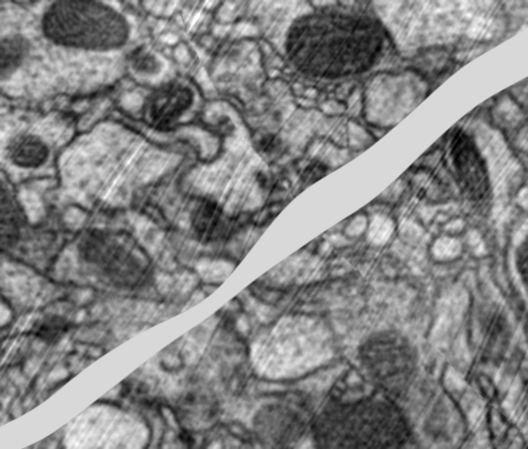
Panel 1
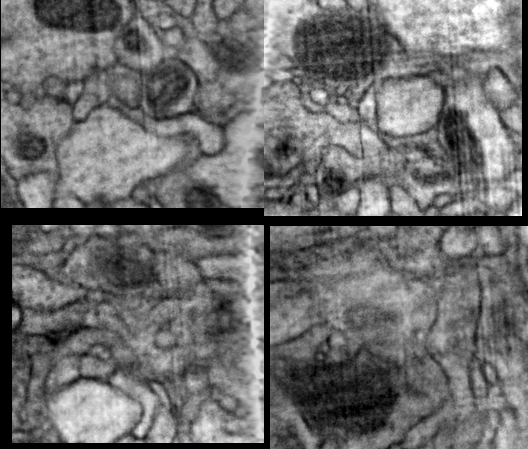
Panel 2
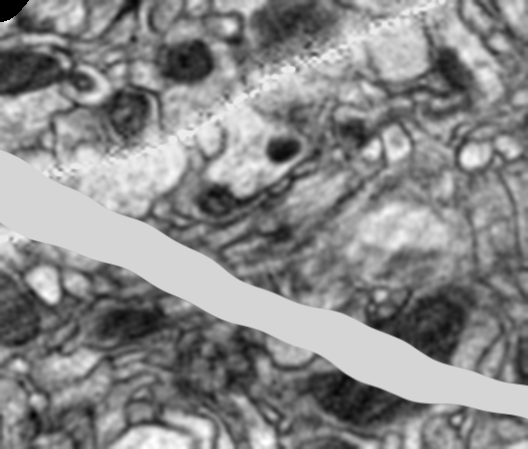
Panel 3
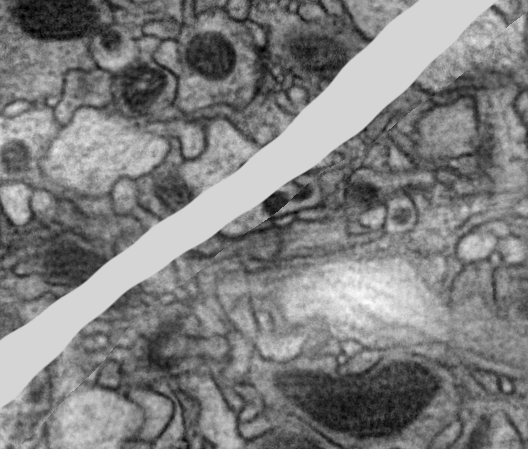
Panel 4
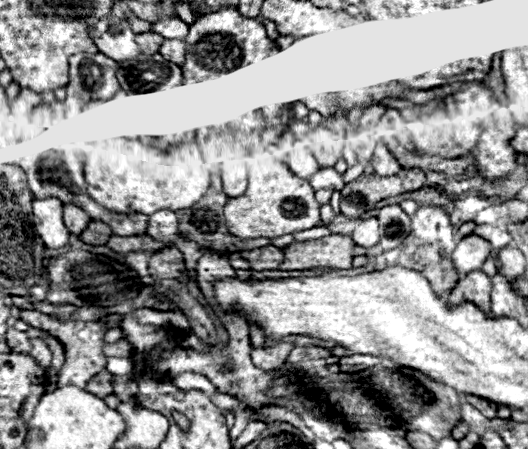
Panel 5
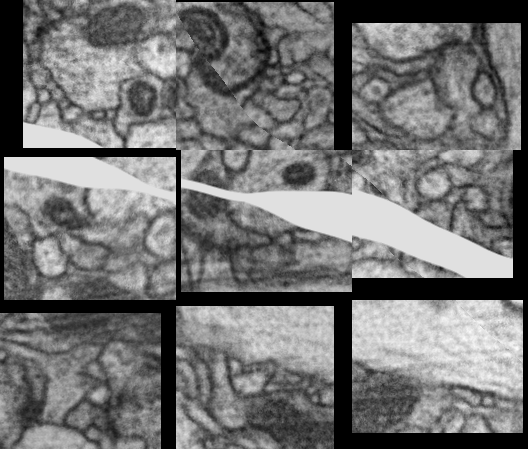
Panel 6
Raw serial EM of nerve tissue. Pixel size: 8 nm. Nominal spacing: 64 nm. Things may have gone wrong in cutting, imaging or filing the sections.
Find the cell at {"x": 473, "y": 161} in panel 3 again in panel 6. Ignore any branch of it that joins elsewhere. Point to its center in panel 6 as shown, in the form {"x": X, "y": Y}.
{"x": 435, "y": 183}

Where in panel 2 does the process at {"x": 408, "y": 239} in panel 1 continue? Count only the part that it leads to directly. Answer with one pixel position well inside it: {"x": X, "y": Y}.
{"x": 407, "y": 208}

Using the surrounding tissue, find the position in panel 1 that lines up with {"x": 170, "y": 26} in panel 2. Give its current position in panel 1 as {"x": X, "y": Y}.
{"x": 176, "y": 43}

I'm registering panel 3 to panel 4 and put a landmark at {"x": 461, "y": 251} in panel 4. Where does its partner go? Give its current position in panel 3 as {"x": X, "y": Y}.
{"x": 463, "y": 159}

